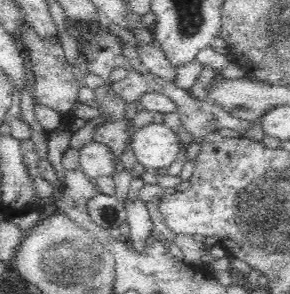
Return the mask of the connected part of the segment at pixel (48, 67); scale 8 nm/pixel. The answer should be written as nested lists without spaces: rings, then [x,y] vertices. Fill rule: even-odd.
[[[26,23],[21,25],[18,34],[26,47],[29,61],[31,61],[33,87],[35,88],[34,99],[41,105],[54,109],[59,115],[65,115],[65,125],[69,127],[74,119],[69,111],[75,107],[75,103],[78,101],[81,82],[77,82],[76,77],[72,74],[72,68],[65,58],[61,40],[58,37],[47,40]]]

